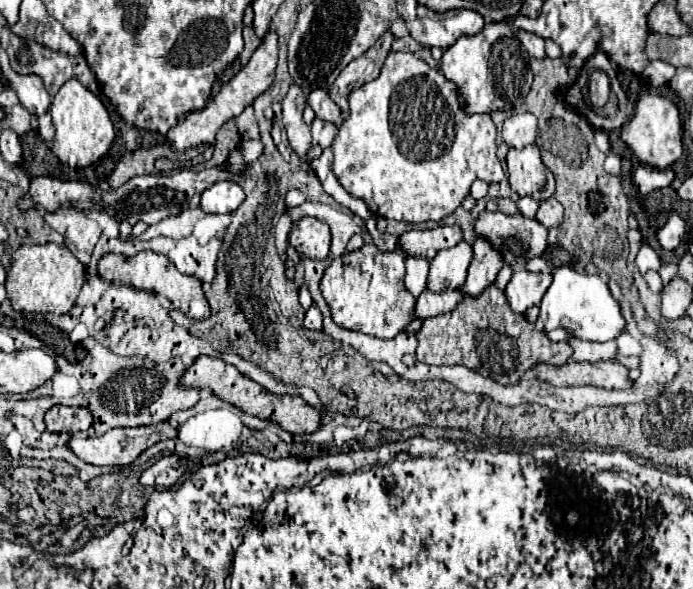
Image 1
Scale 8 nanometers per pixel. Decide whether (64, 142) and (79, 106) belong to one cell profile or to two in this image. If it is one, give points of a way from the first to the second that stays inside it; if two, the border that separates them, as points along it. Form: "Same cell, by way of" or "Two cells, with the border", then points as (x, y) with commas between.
Same cell, by way of (79, 126)

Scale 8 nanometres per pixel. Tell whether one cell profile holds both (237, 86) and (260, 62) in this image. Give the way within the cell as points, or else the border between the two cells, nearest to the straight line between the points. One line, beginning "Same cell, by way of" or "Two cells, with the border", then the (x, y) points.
Same cell, by way of (256, 76)

